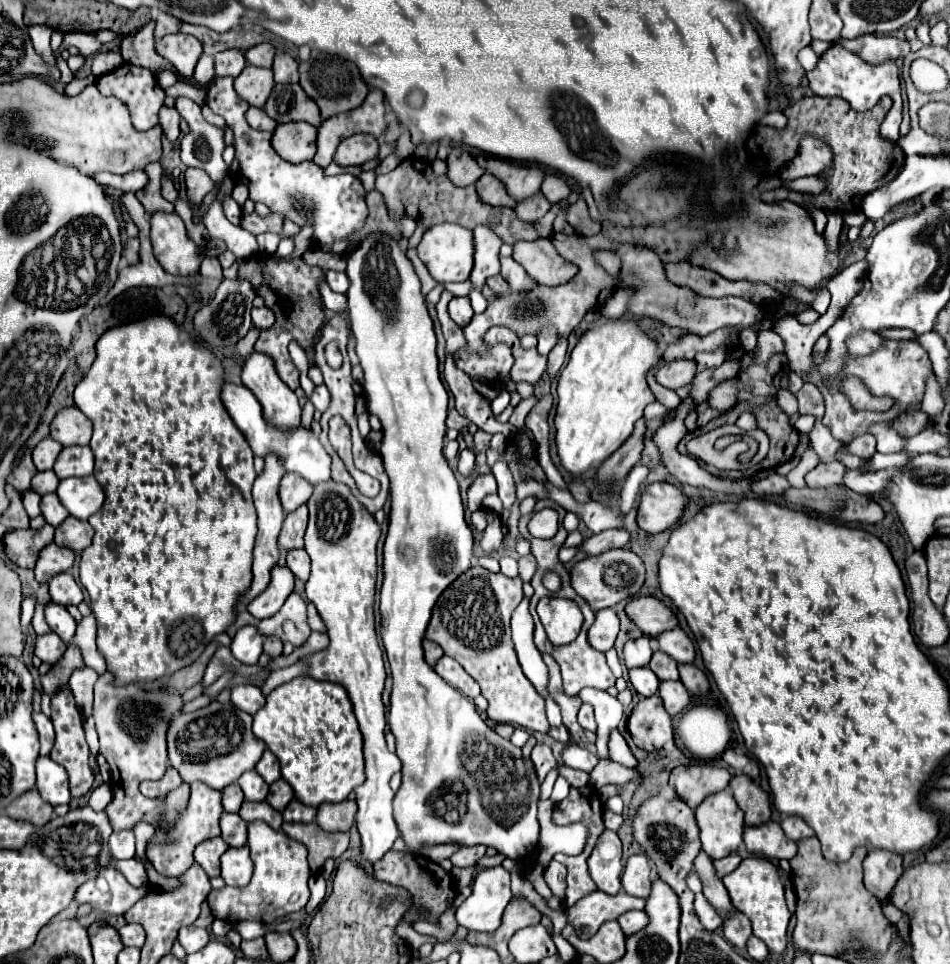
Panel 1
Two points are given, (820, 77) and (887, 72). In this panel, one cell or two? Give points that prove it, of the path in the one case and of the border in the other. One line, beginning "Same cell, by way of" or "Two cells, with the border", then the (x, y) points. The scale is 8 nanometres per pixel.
Same cell, by way of (856, 88)

